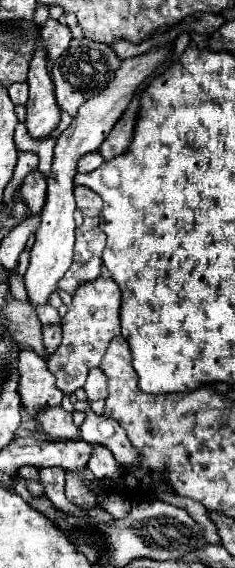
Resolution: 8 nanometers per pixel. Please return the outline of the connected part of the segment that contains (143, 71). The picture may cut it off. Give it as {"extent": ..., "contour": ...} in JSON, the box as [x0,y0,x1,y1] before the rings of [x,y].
{"extent":[25,49,167,305],"contour":[[[151,49],[149,55],[139,55],[139,57],[131,57],[125,59],[119,67],[119,71],[115,73],[115,79],[107,85],[107,89],[103,89],[99,95],[95,95],[93,99],[89,99],[87,103],[83,103],[83,107],[79,107],[77,115],[73,117],[73,123],[59,135],[57,145],[55,145],[55,157],[53,157],[53,167],[51,167],[51,175],[47,177],[47,201],[43,207],[43,215],[41,215],[41,225],[35,231],[35,245],[31,249],[31,263],[29,269],[25,273],[25,287],[27,287],[27,295],[29,301],[33,305],[45,305],[47,297],[57,291],[57,283],[59,279],[65,275],[65,271],[71,265],[71,257],[73,257],[73,243],[75,243],[75,221],[73,221],[73,213],[75,213],[75,197],[73,197],[73,177],[77,175],[77,163],[83,155],[97,151],[99,145],[105,141],[105,137],[109,135],[111,127],[115,125],[115,121],[119,119],[119,115],[127,109],[129,101],[135,95],[135,89],[153,73],[153,69],[165,61],[167,49]]]}

